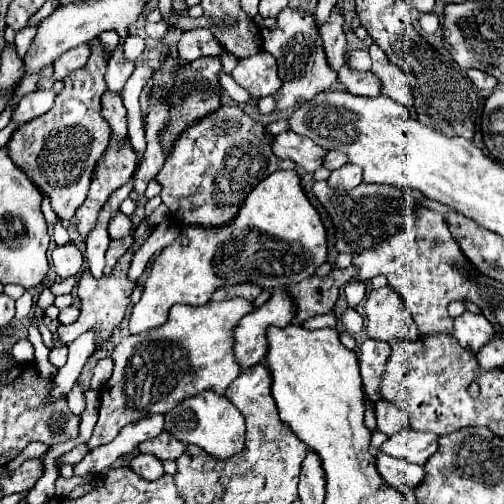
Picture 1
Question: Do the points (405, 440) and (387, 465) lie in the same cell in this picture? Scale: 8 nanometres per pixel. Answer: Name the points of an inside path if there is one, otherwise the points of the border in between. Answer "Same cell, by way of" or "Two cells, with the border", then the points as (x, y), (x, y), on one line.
Two cells, with the border (380, 451), (384, 452), (385, 454), (389, 454), (389, 456), (396, 456), (397, 458), (402, 458), (403, 460), (406, 460), (410, 463), (424, 465)

